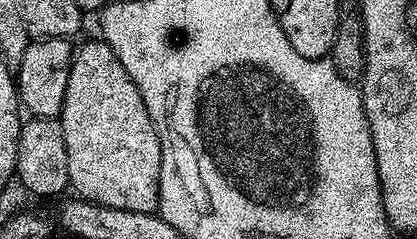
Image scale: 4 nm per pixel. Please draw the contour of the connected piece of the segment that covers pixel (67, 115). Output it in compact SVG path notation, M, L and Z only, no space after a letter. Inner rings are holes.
M107 42L79 45L70 61L68 88L60 115L64 148L68 148L68 176L77 197L108 208L153 214L158 208L162 149L144 100L116 60Z

